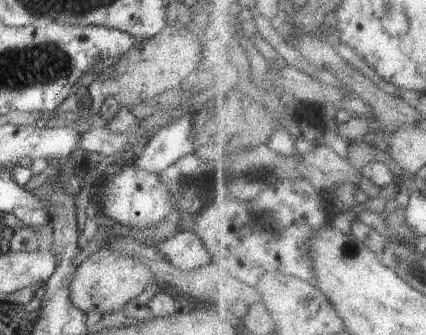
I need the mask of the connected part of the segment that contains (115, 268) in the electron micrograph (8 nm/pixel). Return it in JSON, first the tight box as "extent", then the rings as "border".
{"extent":[69,247,154,315],"border":[[[103,247],[87,257],[73,271],[73,279],[69,283],[71,303],[86,314],[89,312],[101,315],[116,313],[129,301],[135,300],[151,279],[154,279],[154,274],[144,263],[135,261],[133,257],[129,257],[125,253]]]}

